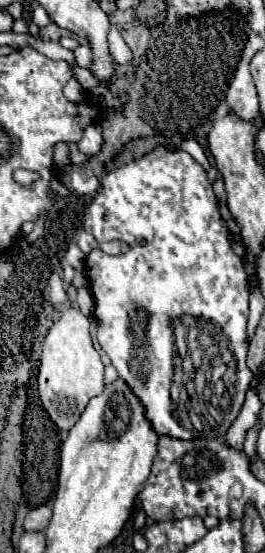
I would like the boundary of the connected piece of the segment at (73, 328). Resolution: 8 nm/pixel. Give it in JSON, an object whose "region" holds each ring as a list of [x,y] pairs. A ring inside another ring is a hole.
{"region":[[[65,308],[53,322],[51,330],[43,342],[41,366],[39,366],[39,400],[47,410],[49,418],[61,428],[69,430],[83,414],[87,402],[99,396],[105,388],[103,384],[103,362],[91,344],[89,336],[91,322],[77,308]]]}

